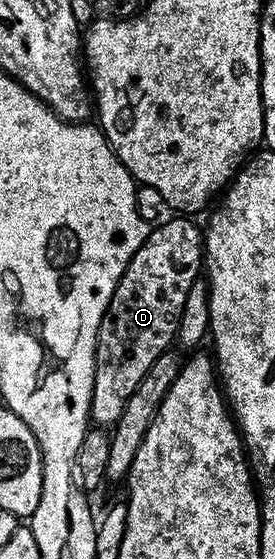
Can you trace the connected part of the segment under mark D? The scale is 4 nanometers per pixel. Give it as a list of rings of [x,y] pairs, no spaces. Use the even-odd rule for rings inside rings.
[[[173,216],[162,226],[154,225],[145,243],[131,256],[99,324],[95,380],[89,417],[98,427],[111,428],[123,416],[131,392],[147,376],[147,368],[174,345],[179,316],[187,304],[191,284],[202,277],[205,244],[203,230],[189,216]]]

